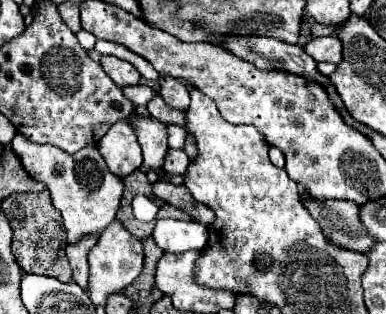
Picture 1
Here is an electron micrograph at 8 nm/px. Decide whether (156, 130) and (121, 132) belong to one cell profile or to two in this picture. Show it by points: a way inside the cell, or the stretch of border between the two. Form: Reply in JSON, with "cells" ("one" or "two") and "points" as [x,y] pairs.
{"cells":"two","points":[[132,118],[133,126],[136,130],[136,135],[138,138],[138,143],[140,143],[140,147],[142,147],[142,167]]}

